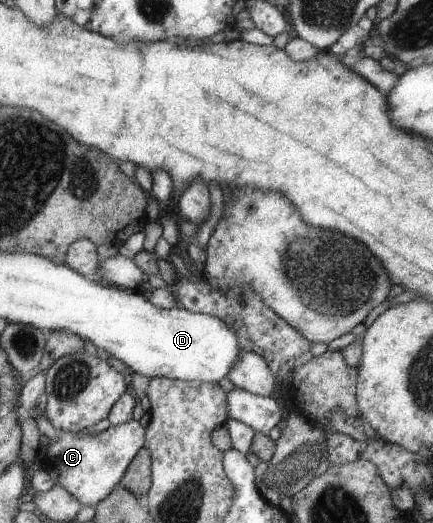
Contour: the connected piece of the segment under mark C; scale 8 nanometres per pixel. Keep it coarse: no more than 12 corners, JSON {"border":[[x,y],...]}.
{"border":[[136,420],[99,434],[56,429],[41,454],[82,506],[120,483],[145,443]]}

